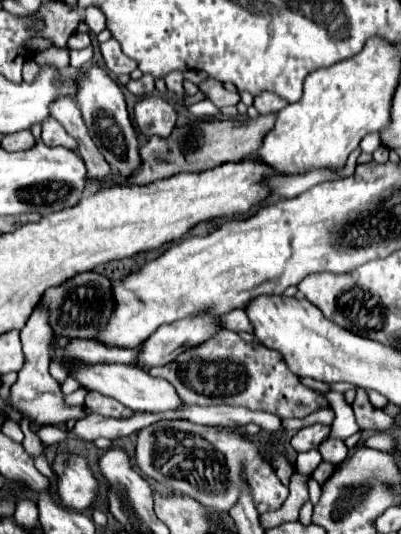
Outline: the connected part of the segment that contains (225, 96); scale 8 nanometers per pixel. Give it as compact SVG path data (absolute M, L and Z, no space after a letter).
M206 78L198 88L200 88L200 92L204 96L208 94L208 100L212 104L216 104L218 108L222 108L222 106L236 106L236 102L240 100L240 96L236 92L228 92L224 88L224 84L214 80L214 78Z

